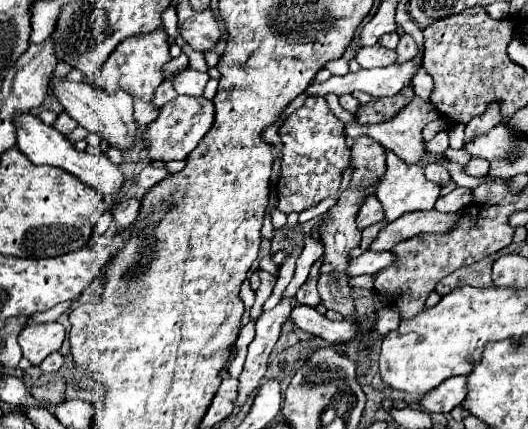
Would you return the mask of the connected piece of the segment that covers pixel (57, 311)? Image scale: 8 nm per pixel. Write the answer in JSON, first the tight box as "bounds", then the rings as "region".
{"bounds":[26,299,76,326],"region":[[[72,299],[70,301],[64,301],[62,303],[59,303],[52,309],[42,312],[42,313],[36,313],[32,315],[27,322],[26,326],[31,324],[39,324],[39,323],[47,323],[47,322],[54,322],[57,321],[57,319],[67,311],[67,309],[74,303],[76,299]]]}

